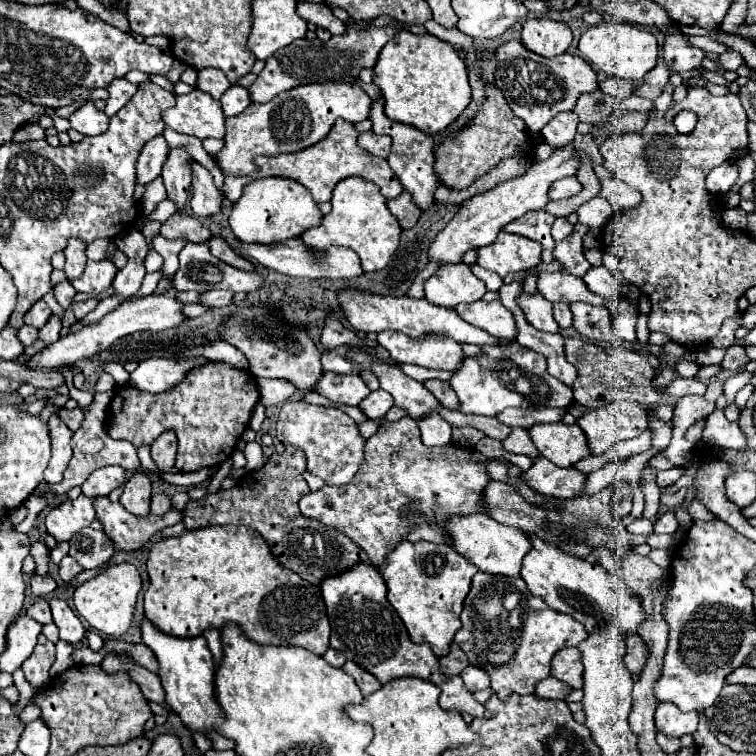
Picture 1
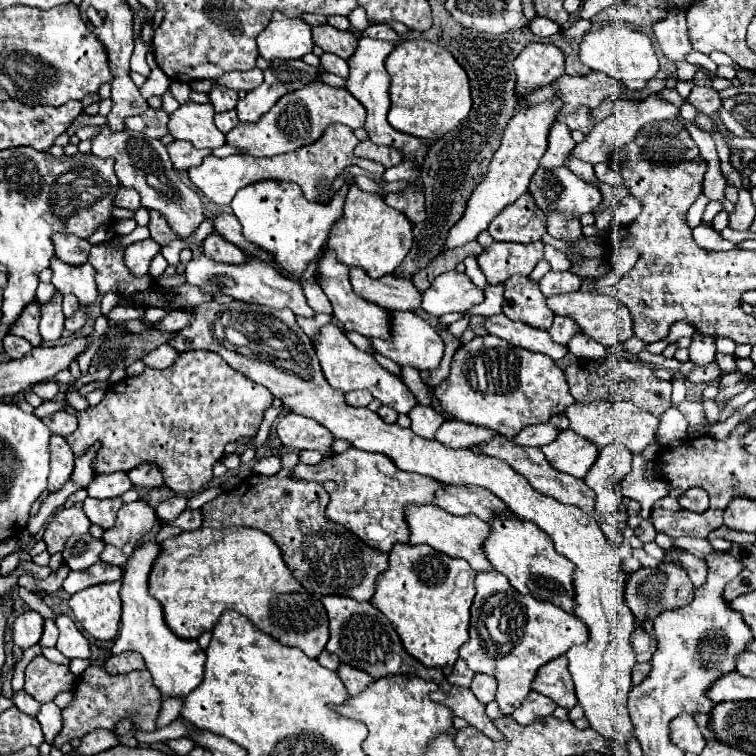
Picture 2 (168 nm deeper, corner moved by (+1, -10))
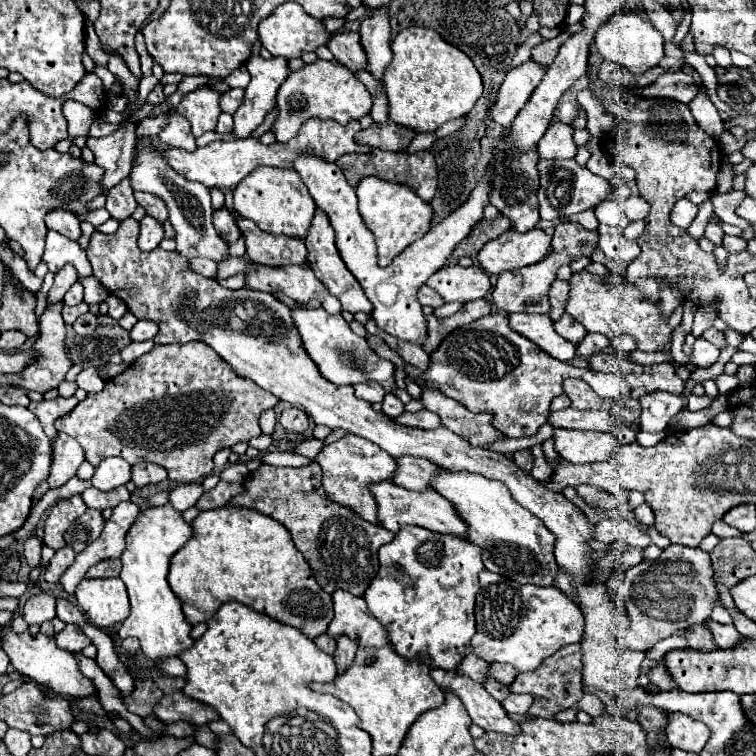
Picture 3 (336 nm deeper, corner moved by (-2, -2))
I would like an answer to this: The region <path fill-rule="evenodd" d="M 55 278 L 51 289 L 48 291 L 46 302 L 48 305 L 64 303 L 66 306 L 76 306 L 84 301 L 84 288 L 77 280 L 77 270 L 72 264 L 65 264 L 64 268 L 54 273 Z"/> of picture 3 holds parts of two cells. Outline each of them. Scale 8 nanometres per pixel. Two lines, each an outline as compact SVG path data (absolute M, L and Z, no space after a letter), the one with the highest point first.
M65 264L64 268L60 268L60 271L54 273L55 278L51 289L48 291L46 302L48 305L55 303L62 303L67 289L71 288L75 282L78 282L79 275L77 270L72 267L72 264Z
M79 281L75 282L71 288L67 289L67 293L65 293L62 303L66 306L76 306L77 304L81 304L84 301L83 289L84 288Z

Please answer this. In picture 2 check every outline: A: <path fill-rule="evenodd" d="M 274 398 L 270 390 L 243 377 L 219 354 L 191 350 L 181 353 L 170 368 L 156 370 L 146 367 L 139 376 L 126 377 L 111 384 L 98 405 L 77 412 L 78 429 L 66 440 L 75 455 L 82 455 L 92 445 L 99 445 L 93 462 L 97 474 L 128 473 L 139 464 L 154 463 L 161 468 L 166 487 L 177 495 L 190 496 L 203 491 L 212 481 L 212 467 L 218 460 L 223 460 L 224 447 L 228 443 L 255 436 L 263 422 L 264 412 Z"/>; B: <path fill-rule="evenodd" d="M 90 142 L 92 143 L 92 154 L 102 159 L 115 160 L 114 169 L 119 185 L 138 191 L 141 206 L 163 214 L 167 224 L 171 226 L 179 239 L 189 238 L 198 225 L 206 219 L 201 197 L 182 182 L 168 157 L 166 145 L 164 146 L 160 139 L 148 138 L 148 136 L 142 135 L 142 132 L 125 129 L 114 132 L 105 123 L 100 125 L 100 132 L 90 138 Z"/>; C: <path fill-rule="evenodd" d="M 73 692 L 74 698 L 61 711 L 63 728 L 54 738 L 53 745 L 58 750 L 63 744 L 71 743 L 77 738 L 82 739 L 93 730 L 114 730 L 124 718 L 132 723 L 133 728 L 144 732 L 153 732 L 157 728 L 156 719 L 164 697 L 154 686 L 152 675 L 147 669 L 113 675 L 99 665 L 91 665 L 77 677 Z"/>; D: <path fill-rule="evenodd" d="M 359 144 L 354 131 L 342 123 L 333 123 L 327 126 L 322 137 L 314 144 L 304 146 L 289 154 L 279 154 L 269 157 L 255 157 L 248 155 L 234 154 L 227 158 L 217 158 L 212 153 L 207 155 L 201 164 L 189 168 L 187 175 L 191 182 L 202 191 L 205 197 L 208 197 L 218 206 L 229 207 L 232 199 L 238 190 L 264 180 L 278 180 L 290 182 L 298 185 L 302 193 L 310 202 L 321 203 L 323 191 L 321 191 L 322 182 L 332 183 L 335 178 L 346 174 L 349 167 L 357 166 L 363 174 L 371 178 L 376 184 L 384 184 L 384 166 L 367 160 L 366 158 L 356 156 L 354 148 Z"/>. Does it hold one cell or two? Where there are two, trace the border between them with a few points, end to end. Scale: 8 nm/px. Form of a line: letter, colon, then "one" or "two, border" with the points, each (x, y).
A: one
B: one
C: one
D: one

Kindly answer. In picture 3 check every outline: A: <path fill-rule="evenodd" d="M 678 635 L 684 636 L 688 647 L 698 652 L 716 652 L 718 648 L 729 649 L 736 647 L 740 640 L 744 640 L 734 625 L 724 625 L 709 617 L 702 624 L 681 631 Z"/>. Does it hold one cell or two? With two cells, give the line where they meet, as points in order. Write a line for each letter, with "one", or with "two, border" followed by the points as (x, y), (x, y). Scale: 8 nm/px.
A: two, border (704, 621), (711, 634), (718, 647)

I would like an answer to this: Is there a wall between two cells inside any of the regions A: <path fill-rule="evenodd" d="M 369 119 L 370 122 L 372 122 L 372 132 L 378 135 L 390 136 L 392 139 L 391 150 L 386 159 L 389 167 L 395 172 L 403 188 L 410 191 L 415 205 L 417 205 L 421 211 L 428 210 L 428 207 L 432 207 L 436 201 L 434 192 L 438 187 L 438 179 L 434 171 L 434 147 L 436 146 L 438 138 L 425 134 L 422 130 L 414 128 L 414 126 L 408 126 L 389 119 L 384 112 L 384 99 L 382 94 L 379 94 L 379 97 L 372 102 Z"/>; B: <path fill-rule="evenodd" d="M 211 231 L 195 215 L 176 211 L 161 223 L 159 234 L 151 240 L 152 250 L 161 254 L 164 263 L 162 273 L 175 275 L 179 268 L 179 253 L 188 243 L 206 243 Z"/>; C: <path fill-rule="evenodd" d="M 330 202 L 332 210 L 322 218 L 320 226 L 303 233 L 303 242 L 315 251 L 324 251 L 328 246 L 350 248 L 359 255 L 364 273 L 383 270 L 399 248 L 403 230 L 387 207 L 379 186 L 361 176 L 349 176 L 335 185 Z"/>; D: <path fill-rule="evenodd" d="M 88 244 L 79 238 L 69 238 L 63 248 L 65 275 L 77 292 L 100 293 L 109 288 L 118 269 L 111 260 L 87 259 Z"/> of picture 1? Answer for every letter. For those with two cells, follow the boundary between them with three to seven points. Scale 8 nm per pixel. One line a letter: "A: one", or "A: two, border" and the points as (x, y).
A: one
B: two, border (158, 234), (169, 239), (182, 238), (188, 242)
C: one
D: two, border (87, 259), (82, 272), (69, 280)

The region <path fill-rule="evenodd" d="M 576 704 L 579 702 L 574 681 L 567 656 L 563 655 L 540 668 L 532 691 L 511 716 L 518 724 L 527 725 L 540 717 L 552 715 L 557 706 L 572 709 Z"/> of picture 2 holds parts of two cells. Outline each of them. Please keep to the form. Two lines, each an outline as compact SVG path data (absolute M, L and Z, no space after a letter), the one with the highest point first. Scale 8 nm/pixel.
M567 656L554 658L549 664L542 666L534 678L532 691L552 699L558 707L572 709L579 704Z
M531 691L525 702L511 714L520 725L535 722L540 717L550 716L556 710L557 704L539 692Z

